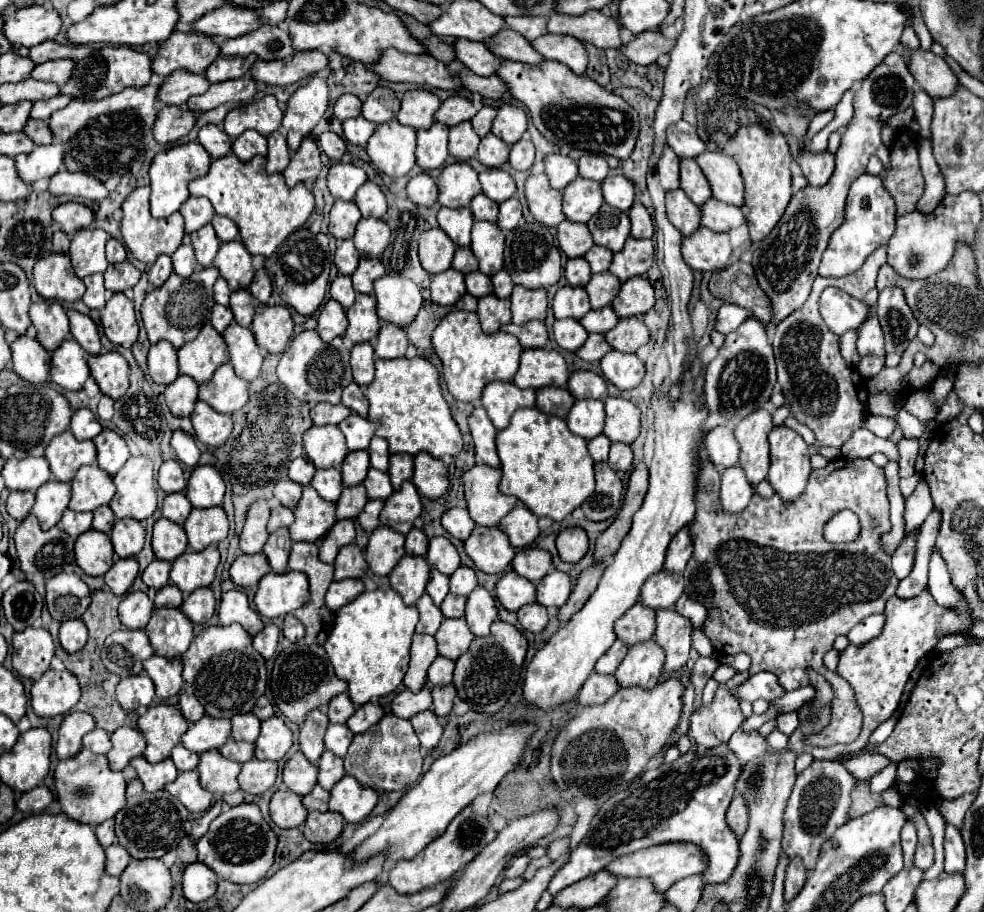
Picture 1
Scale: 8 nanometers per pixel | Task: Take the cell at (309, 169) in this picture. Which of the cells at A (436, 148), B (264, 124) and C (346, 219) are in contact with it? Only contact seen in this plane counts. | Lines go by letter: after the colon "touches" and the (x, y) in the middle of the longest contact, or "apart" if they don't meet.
A: apart
B: apart
C: apart

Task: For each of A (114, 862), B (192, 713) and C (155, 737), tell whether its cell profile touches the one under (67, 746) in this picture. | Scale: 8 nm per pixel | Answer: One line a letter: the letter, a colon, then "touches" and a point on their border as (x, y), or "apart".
A: apart
B: apart
C: apart

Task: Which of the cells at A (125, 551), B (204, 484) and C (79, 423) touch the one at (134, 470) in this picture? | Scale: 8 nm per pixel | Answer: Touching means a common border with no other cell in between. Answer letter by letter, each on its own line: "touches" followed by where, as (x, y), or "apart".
A: touches (129, 517)
B: apart
C: apart

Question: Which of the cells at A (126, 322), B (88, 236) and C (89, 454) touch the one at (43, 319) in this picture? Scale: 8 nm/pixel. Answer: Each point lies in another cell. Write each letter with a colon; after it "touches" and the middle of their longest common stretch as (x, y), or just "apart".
A: apart
B: apart
C: apart

